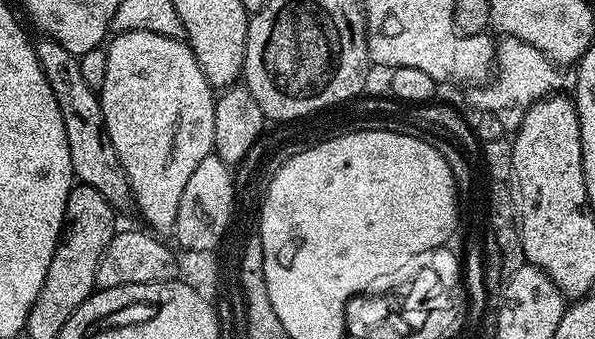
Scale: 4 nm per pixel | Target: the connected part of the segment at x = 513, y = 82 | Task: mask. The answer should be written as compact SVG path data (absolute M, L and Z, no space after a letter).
M503 36L497 44L497 71L486 82L471 88L471 104L488 112L504 128L504 133L514 133L527 111L548 95L554 84L562 82L563 76L559 72L562 71L549 57L541 54L541 50L521 42L516 36Z

